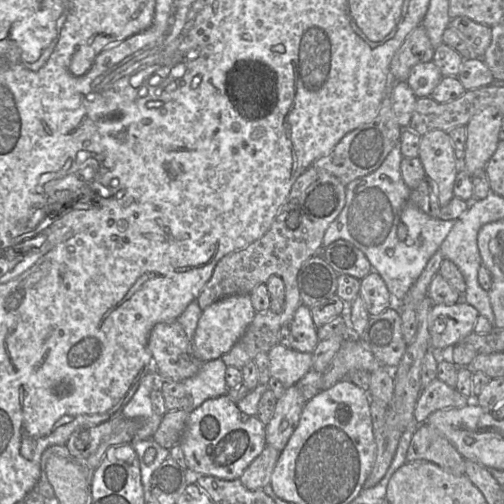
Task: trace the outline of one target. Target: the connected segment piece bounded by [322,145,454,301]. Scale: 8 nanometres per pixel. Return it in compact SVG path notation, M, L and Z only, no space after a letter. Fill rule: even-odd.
M397 145L377 170L345 186L345 206L325 231L322 243L322 247L325 247L336 240L345 240L356 246L365 254L373 271L382 277L395 301L401 301L405 297L454 225L452 220L432 217L410 204L410 188L404 182L400 171L403 158Z

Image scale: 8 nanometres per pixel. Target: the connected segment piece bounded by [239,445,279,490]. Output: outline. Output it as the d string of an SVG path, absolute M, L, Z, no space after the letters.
M266 445L245 469L239 481L250 490L263 490L268 487L278 457L279 452L272 446Z

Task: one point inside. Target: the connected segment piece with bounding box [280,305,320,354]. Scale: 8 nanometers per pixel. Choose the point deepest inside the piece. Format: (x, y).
(301, 335)

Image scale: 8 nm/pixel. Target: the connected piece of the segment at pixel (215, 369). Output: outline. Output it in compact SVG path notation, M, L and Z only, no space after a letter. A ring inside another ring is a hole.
M220 358L210 360L202 363L194 376L182 381L191 398L190 406L185 411L191 412L206 400L227 394L229 390L225 380L227 368Z

